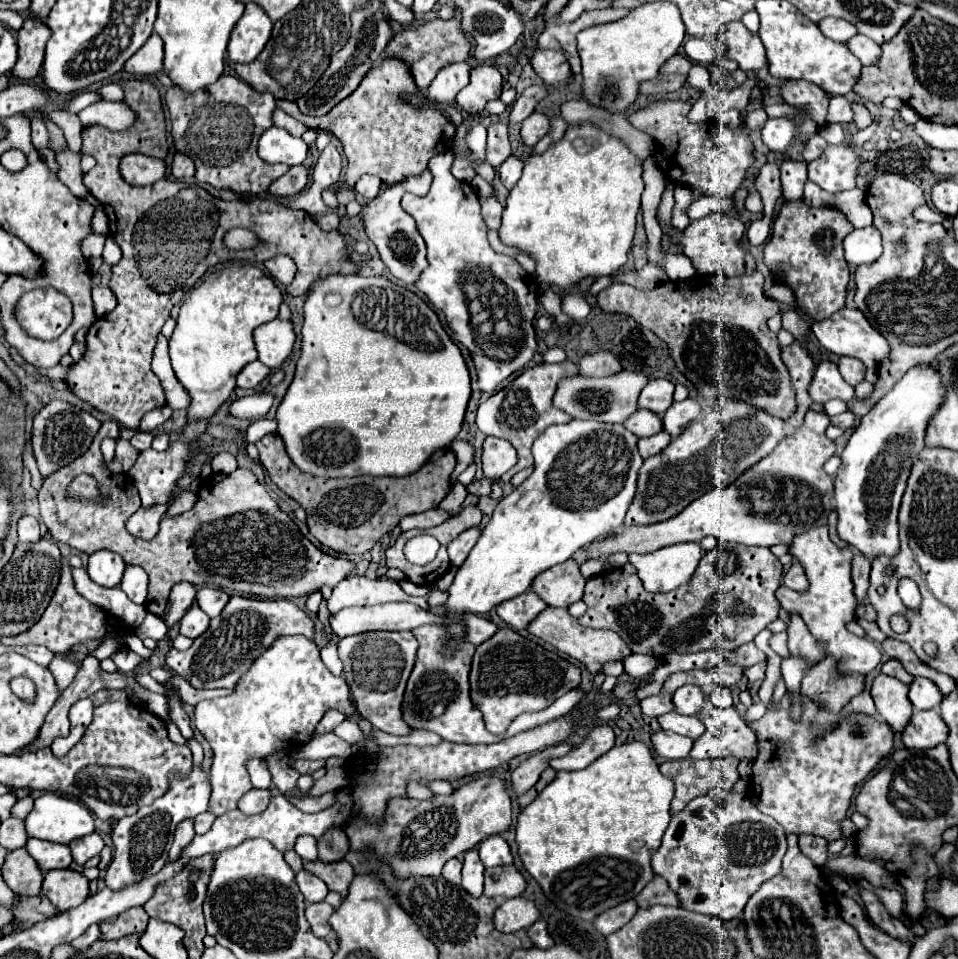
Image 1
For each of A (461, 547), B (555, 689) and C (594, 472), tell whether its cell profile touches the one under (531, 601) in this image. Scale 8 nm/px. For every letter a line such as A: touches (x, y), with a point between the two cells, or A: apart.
A: apart
B: touches (512, 628)
C: touches (512, 598)

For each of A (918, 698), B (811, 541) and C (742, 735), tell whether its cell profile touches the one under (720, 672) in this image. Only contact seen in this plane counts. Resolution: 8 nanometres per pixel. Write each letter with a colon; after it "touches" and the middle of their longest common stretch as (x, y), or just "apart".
A: apart
B: apart
C: apart

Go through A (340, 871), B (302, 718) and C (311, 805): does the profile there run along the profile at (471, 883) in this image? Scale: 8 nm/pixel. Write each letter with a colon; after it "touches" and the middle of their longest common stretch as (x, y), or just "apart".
A: apart
B: apart
C: apart

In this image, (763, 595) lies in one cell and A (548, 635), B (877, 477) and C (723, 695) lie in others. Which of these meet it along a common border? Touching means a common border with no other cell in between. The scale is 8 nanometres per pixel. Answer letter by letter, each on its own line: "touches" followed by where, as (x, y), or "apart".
A: touches (607, 629)
B: apart
C: apart

